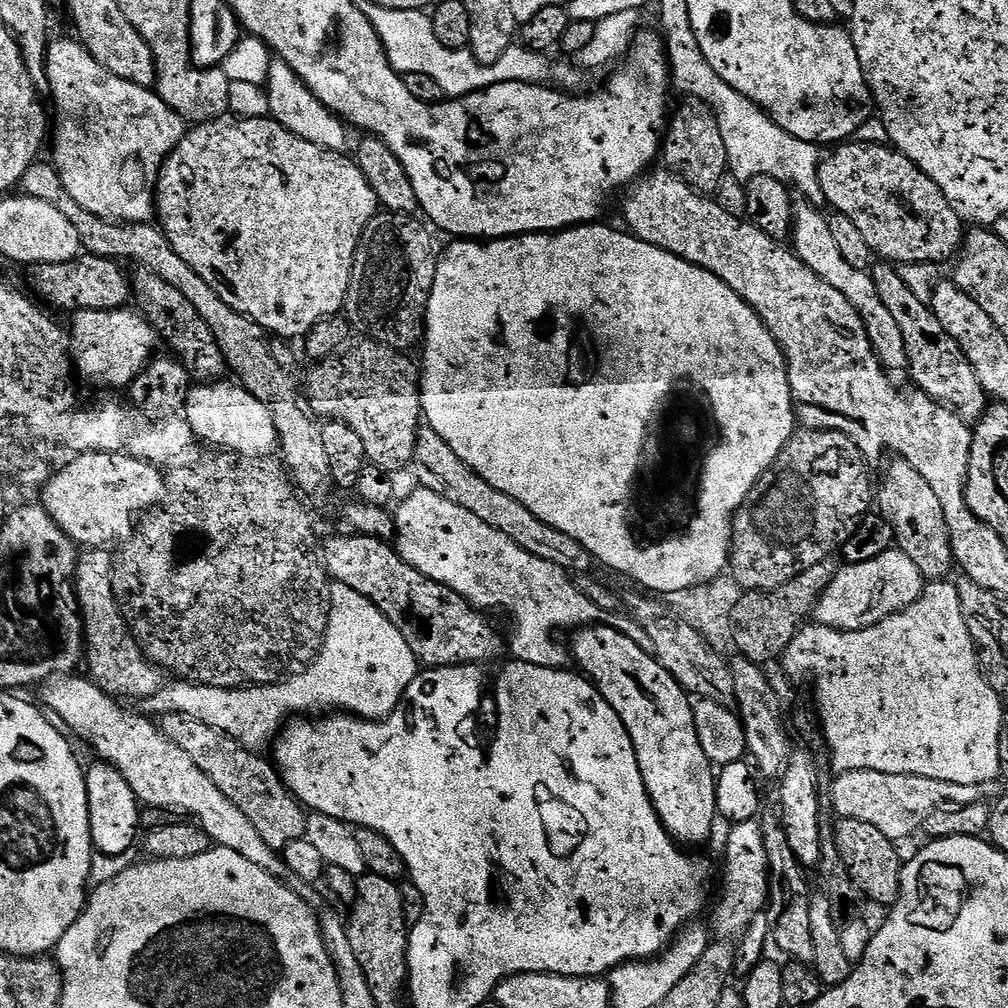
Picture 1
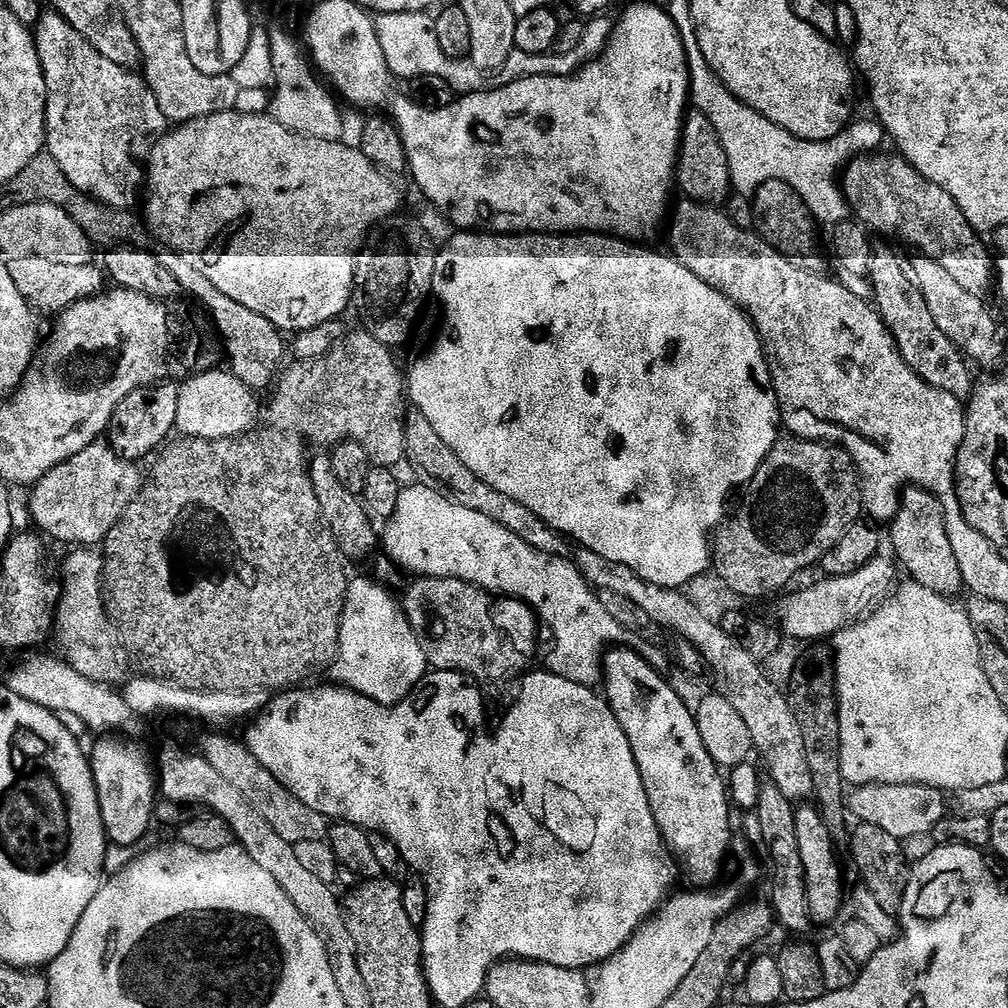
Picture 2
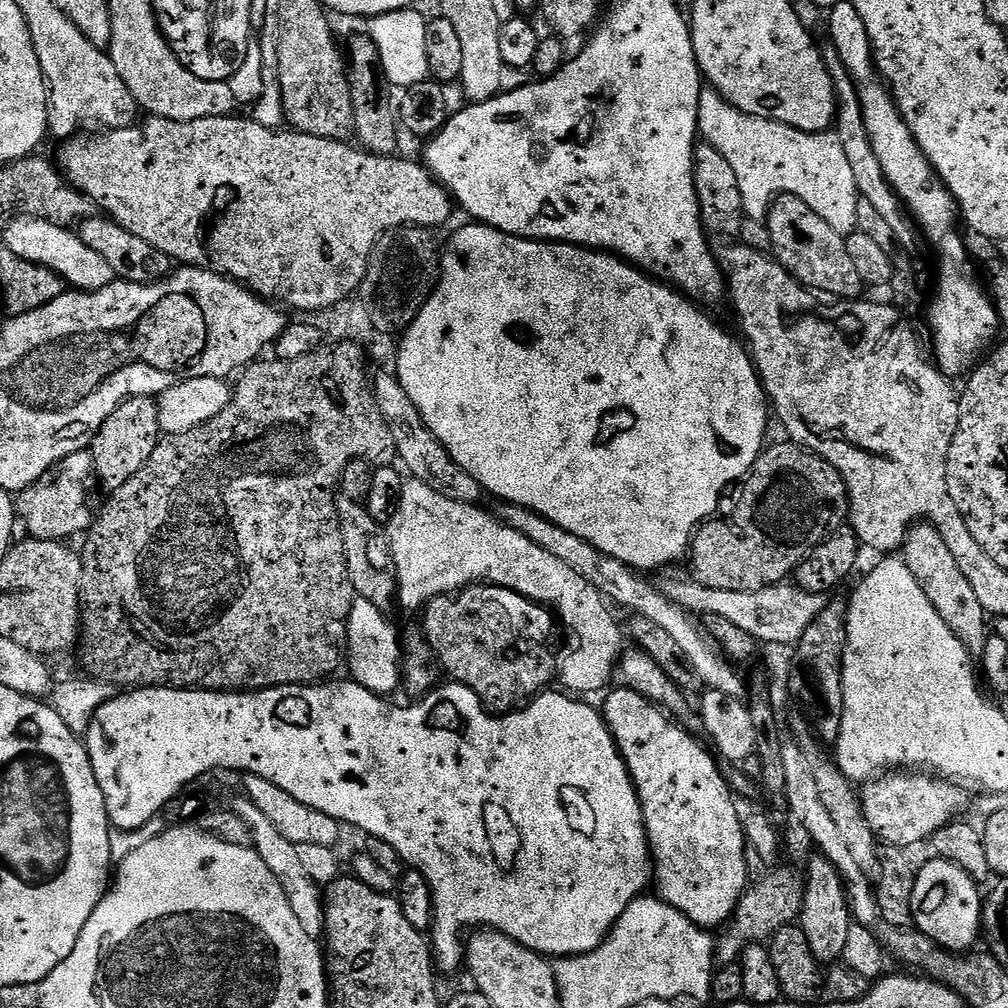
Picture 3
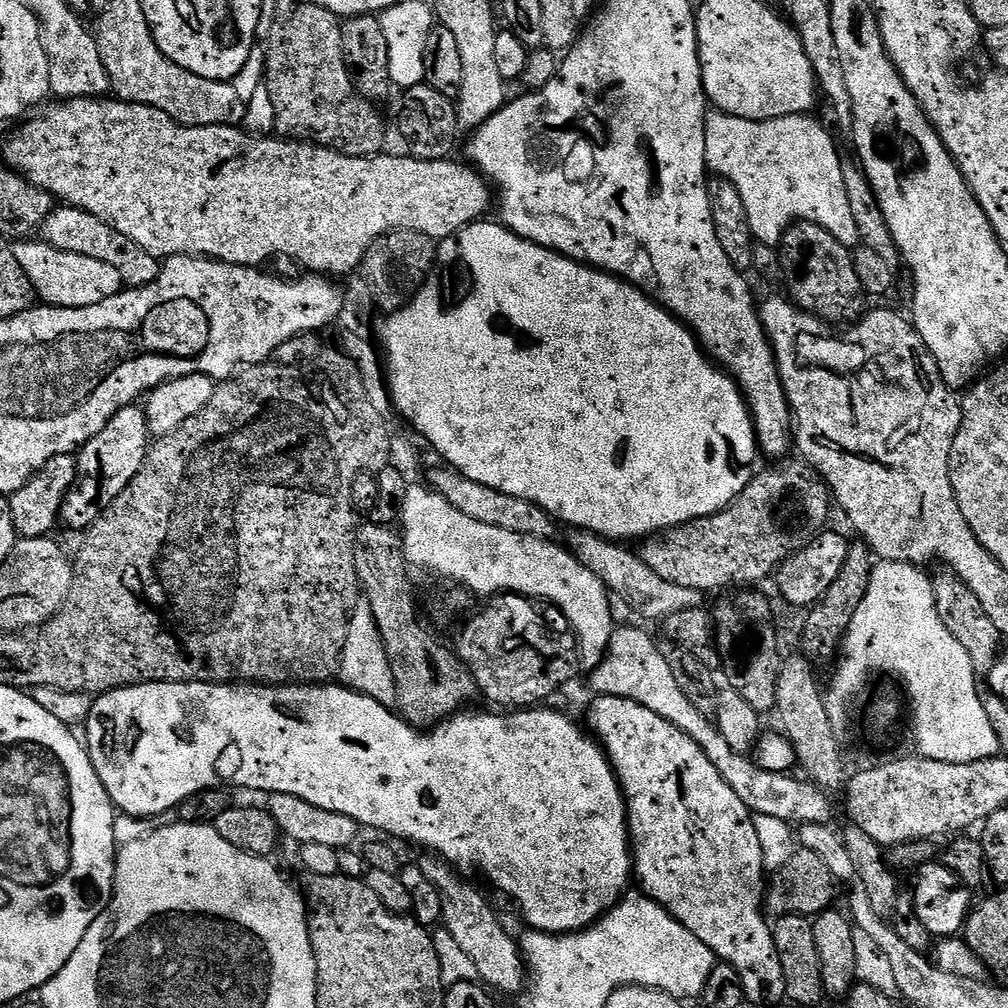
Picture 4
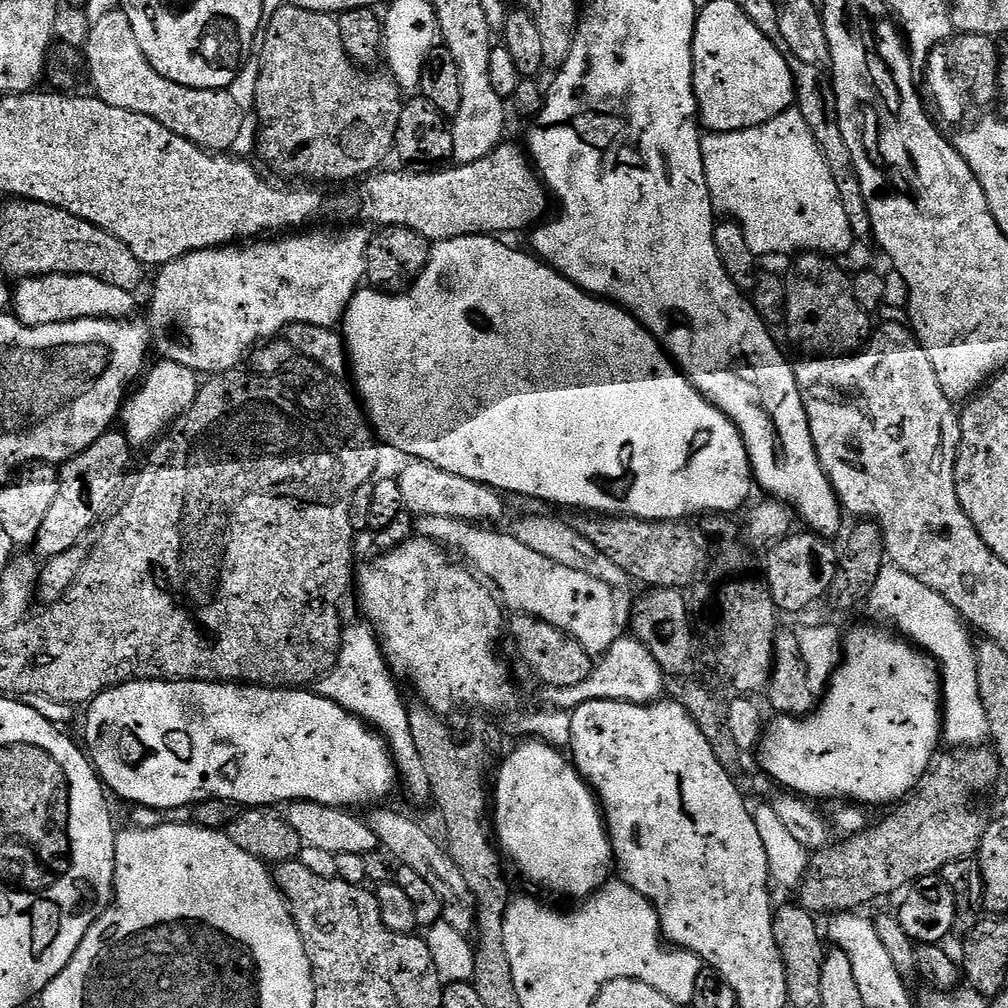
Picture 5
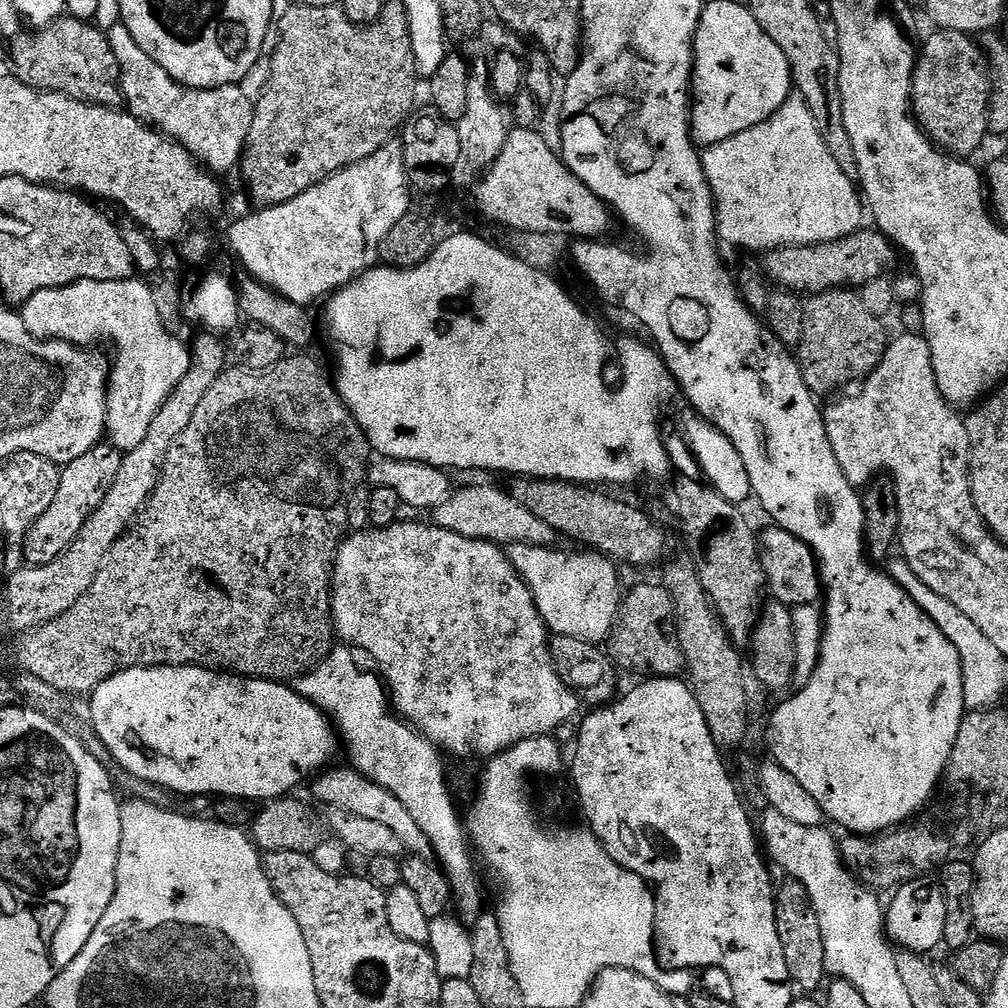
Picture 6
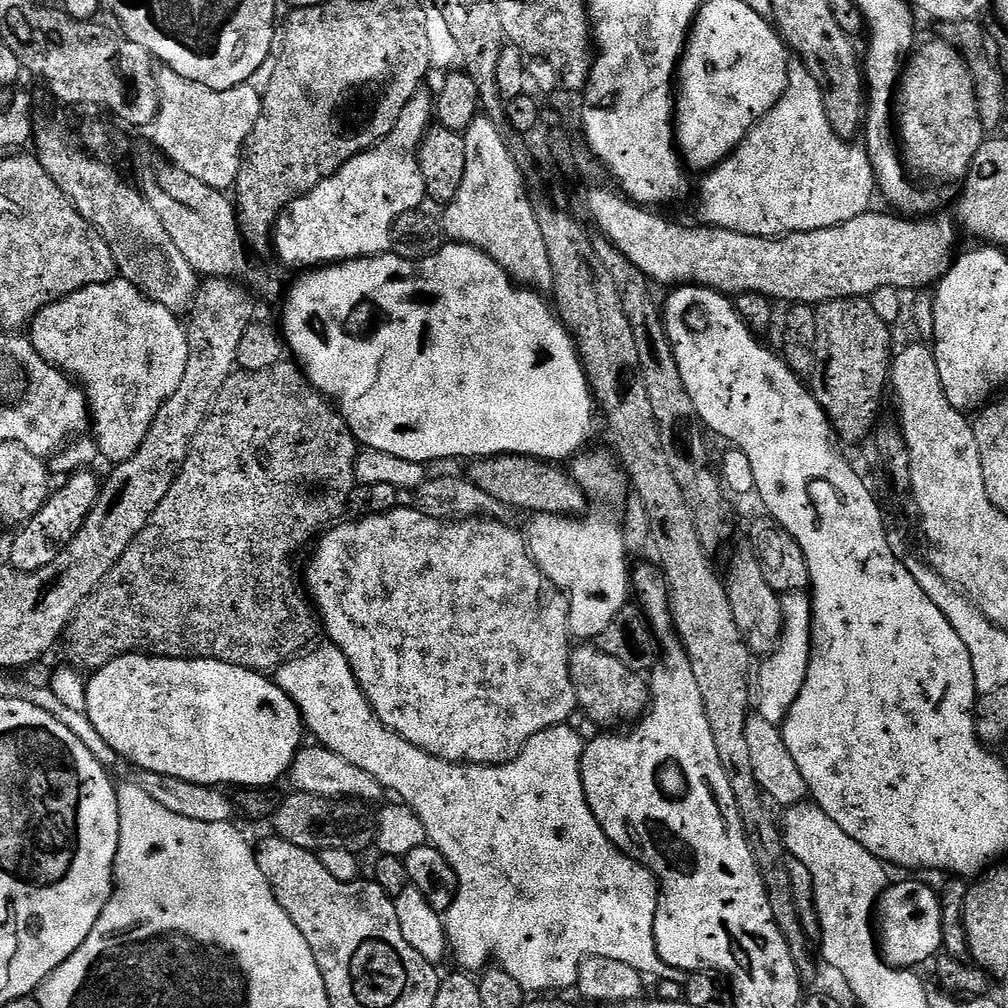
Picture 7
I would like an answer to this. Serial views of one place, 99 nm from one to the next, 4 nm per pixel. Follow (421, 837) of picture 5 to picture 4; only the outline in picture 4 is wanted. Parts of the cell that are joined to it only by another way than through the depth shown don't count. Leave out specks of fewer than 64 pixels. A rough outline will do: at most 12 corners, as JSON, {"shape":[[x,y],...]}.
{"shape":[[452,865],[418,867],[440,891],[443,927],[493,993],[521,991],[519,943]]}

